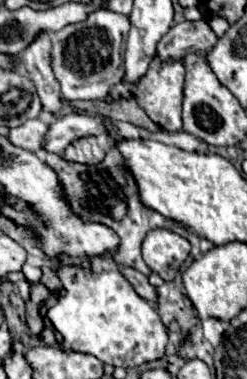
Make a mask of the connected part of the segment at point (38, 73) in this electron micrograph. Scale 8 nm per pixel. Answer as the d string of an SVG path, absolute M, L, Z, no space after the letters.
M45 32L45 36L37 36L37 40L25 52L21 52L19 58L27 70L27 76L33 80L37 88L43 110L57 114L63 106L63 98L61 98L59 82L55 80L53 70L51 70L49 34Z

